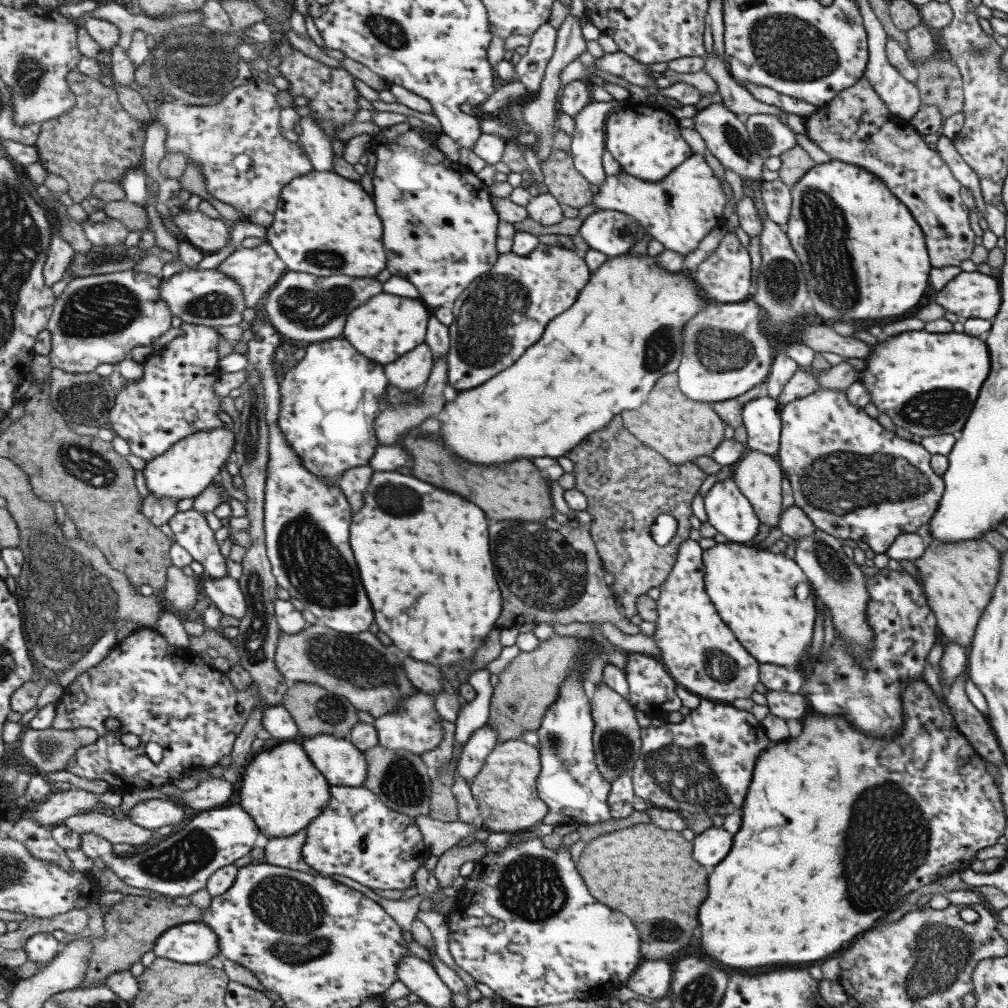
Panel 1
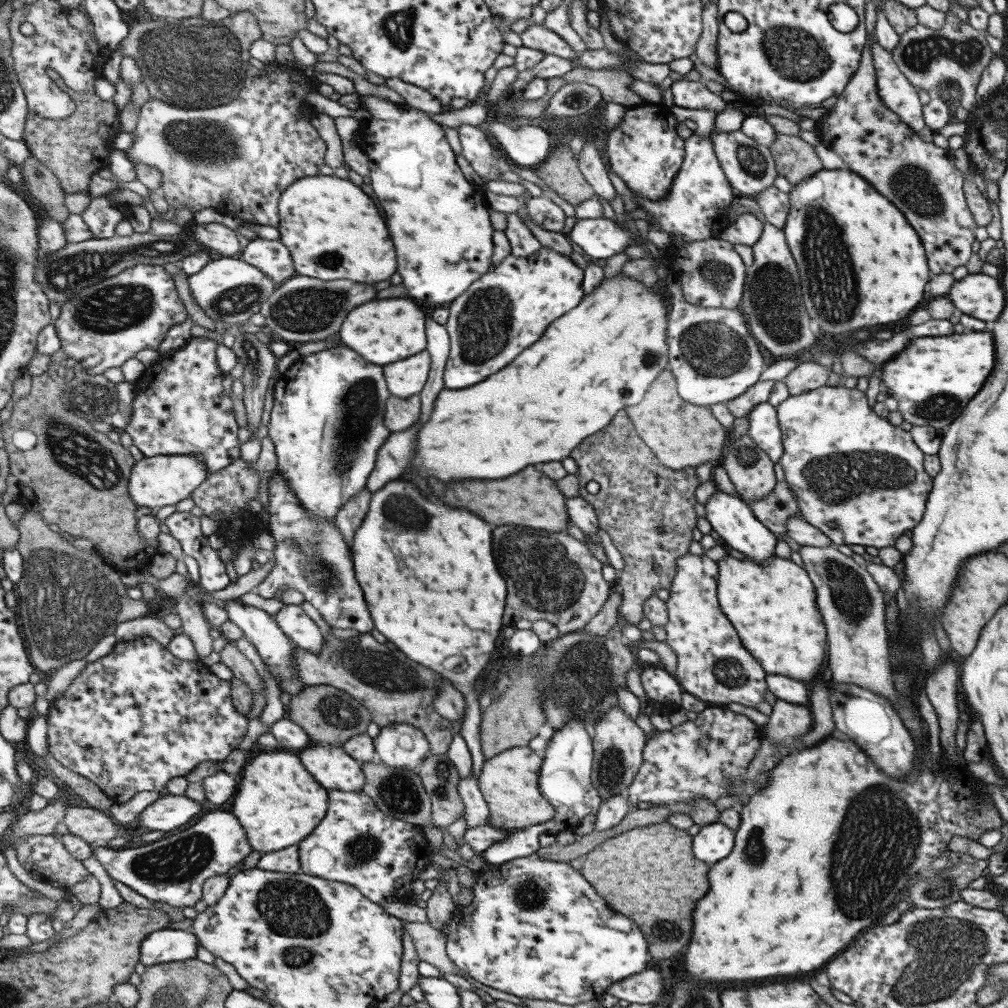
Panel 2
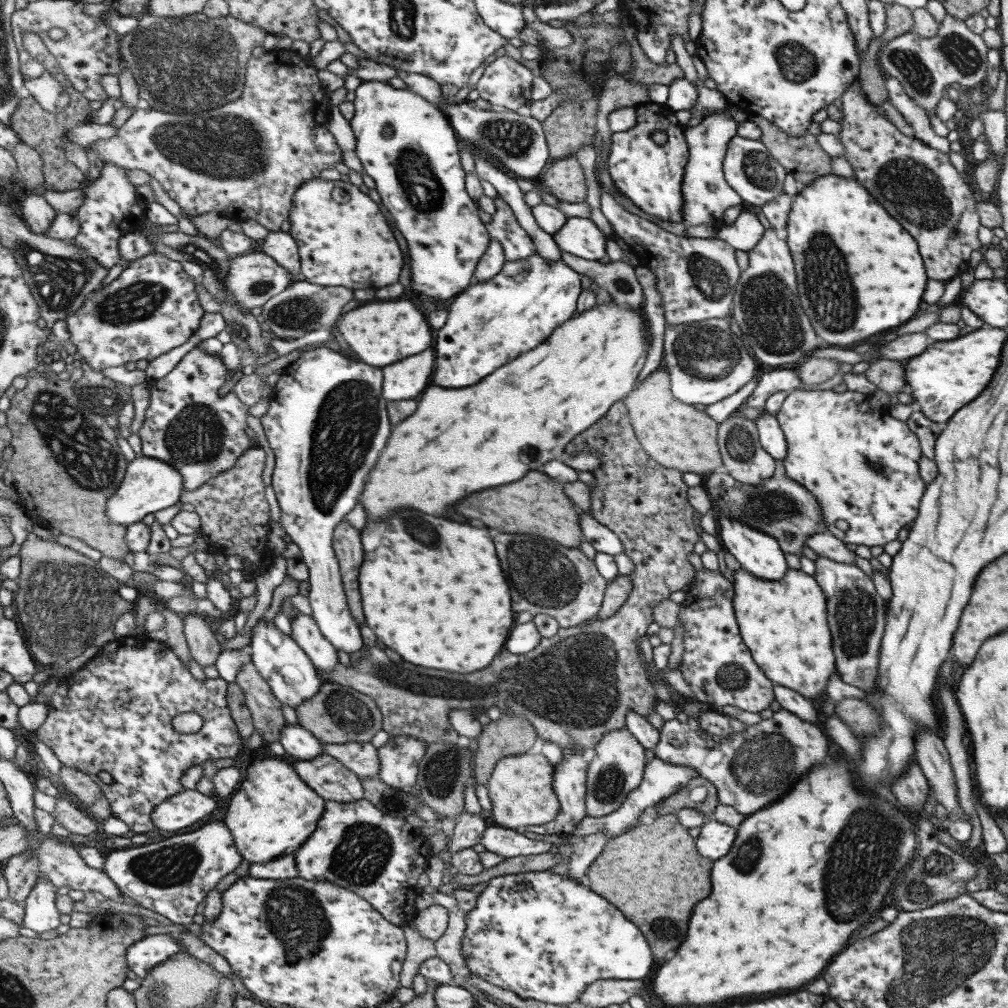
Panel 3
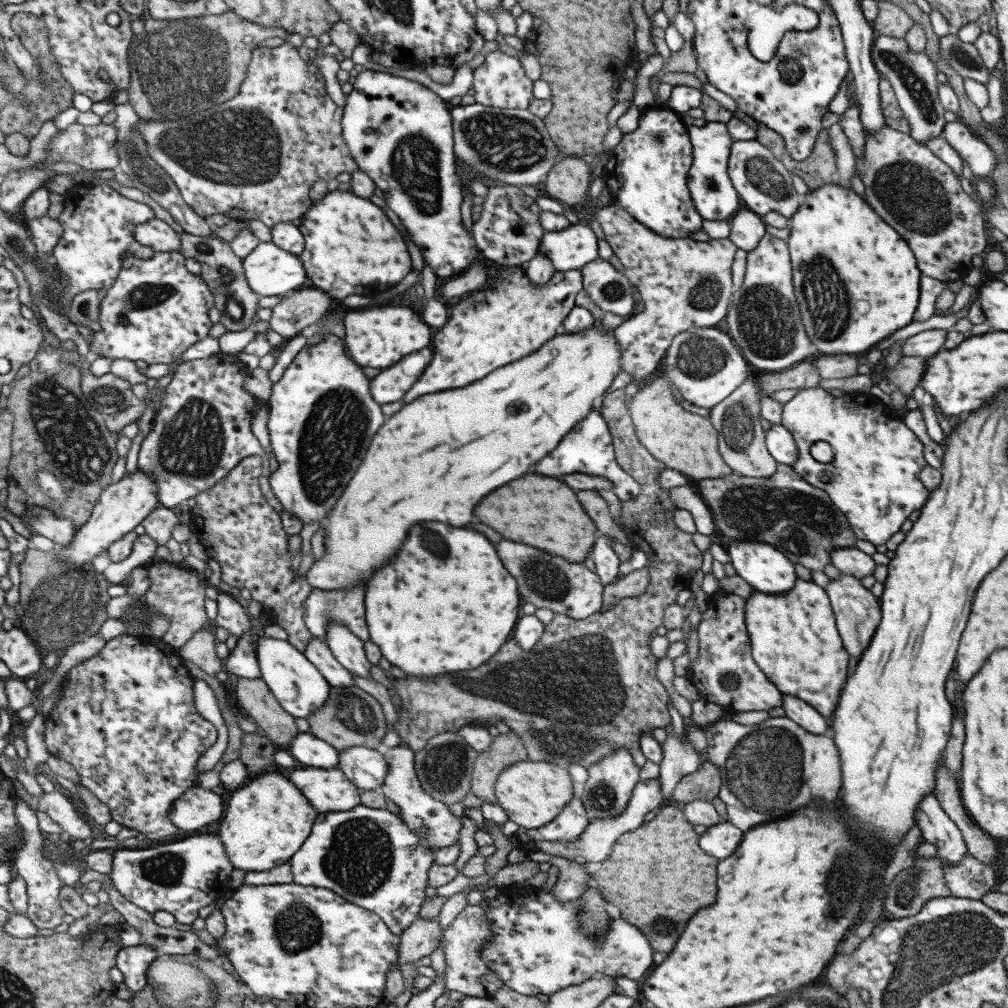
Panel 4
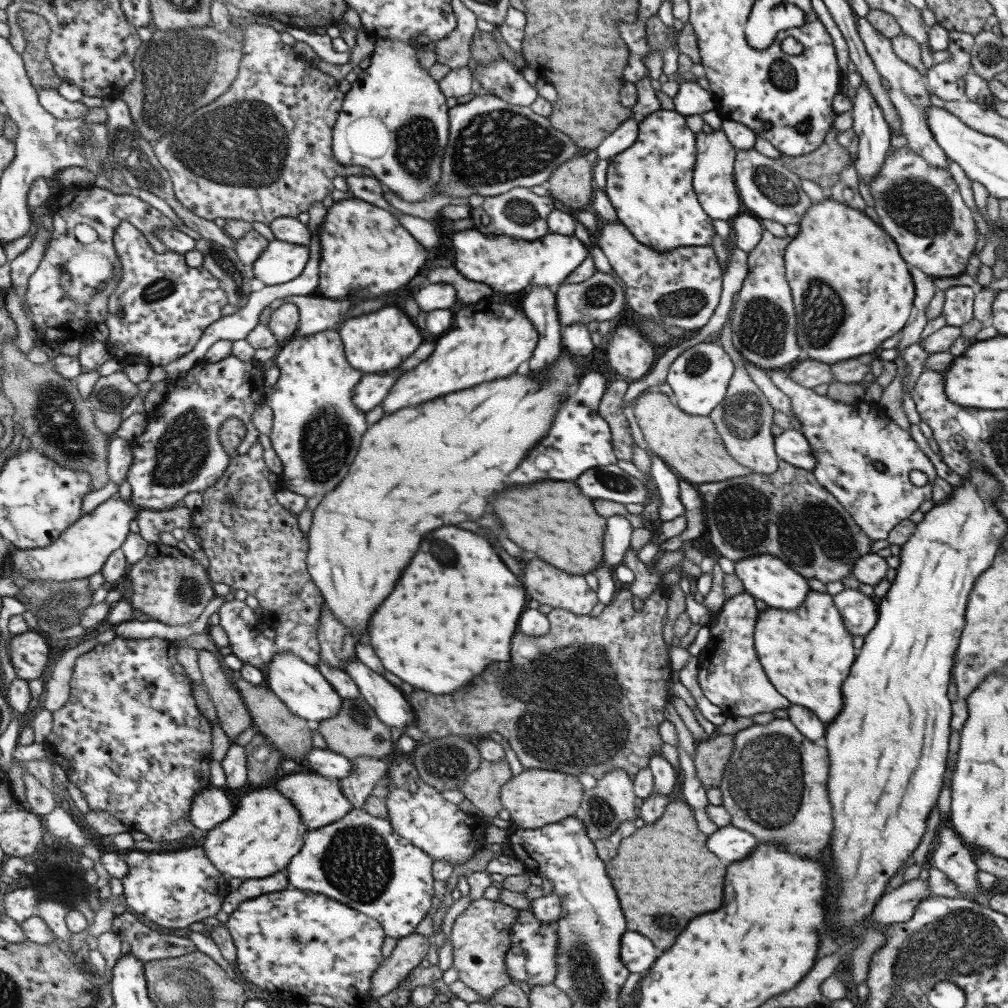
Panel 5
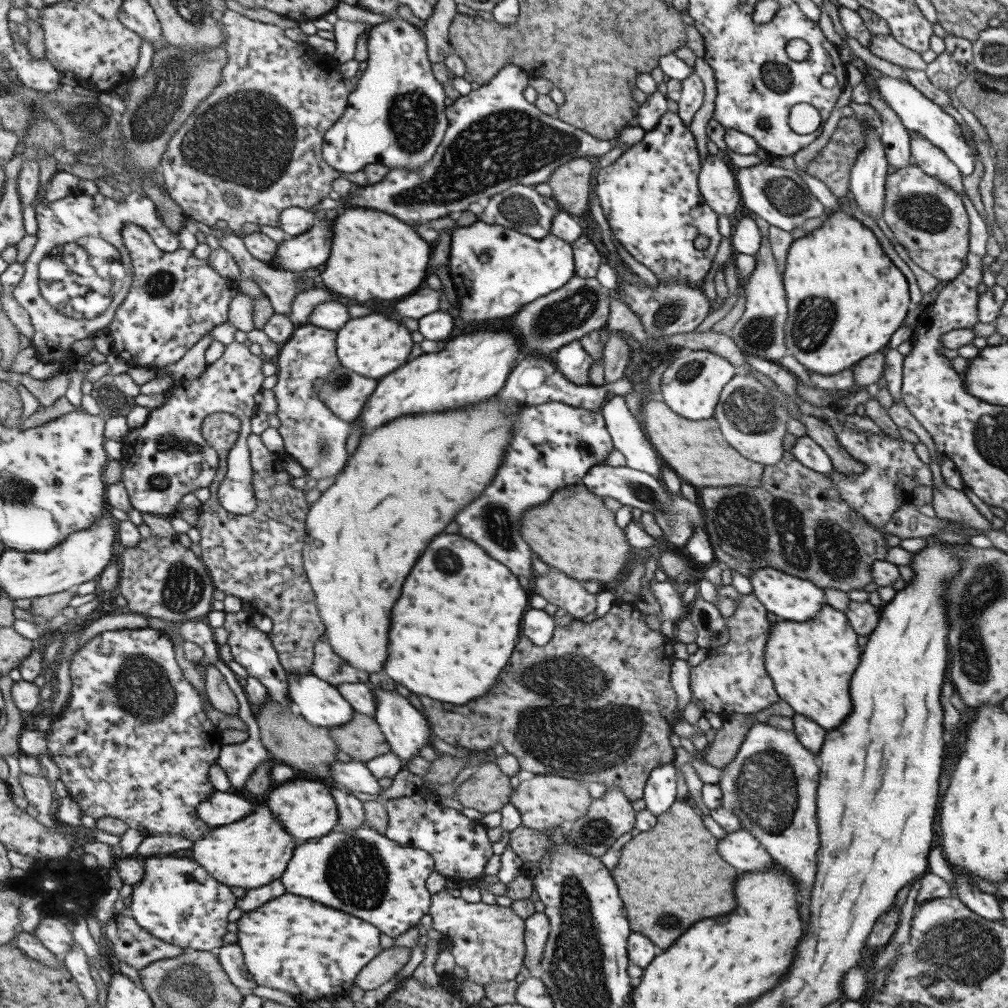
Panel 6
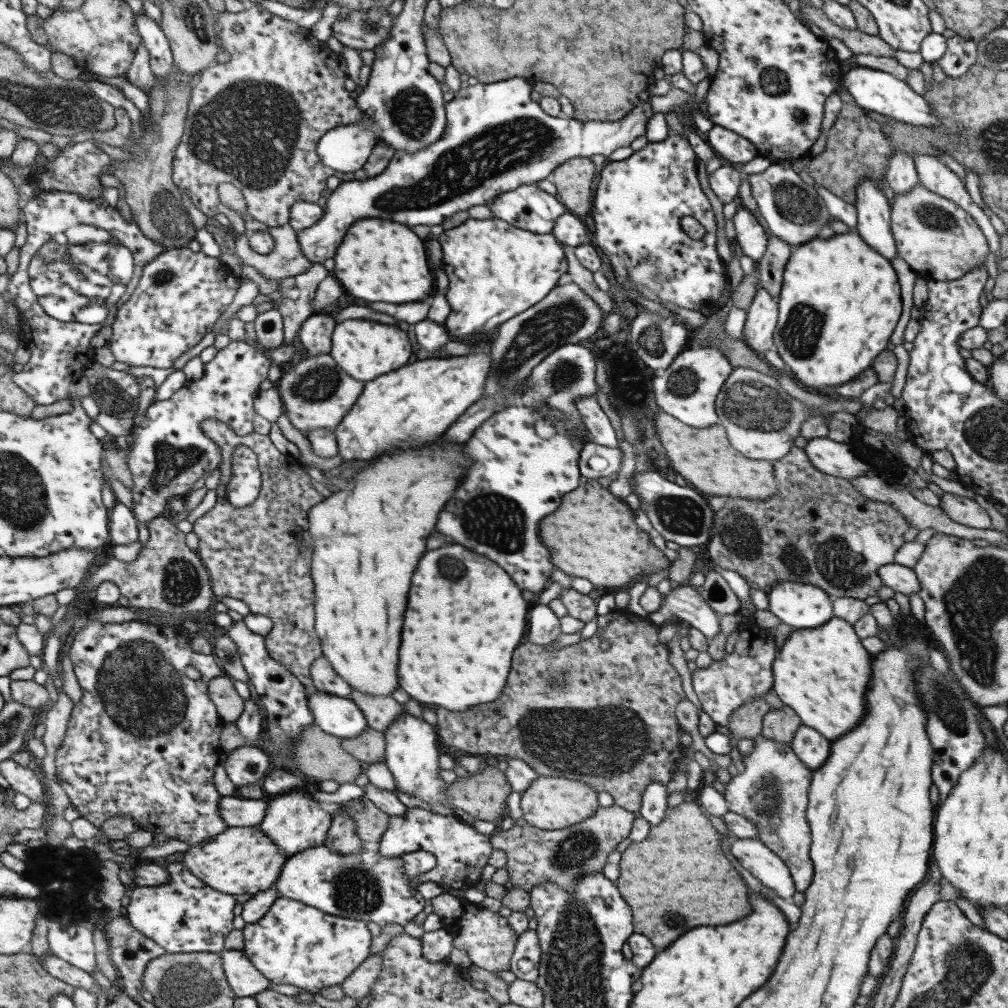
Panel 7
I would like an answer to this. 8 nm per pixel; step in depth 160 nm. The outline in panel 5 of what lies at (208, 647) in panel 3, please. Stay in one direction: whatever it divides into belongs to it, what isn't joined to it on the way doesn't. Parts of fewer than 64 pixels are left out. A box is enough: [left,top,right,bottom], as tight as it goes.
[197,650,253,742]

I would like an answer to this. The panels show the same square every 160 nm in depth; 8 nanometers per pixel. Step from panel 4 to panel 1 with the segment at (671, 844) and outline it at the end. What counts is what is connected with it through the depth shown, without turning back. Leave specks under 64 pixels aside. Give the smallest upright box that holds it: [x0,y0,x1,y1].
[574,823,707,960]

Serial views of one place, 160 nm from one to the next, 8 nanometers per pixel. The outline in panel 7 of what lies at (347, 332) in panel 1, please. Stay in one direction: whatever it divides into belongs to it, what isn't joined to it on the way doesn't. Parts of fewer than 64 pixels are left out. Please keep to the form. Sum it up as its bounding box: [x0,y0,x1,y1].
[330,320,411,383]

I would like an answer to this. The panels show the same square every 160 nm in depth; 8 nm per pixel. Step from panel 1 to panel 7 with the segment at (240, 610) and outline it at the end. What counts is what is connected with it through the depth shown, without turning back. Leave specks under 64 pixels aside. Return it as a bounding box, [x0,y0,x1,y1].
[306,688,367,738]

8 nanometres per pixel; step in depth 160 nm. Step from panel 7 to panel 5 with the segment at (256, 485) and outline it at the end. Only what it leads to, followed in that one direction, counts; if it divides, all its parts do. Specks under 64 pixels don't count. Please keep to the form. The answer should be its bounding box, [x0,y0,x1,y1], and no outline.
[125,355,264,510]

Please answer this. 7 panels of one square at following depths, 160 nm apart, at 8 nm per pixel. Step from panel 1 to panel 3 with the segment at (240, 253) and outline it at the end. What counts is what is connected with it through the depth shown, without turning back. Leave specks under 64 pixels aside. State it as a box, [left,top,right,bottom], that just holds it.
[254,230,300,278]

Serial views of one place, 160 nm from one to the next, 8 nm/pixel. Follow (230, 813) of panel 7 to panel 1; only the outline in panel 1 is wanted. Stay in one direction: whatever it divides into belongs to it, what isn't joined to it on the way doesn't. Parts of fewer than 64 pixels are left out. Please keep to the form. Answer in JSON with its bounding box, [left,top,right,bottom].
[126,799,183,830]

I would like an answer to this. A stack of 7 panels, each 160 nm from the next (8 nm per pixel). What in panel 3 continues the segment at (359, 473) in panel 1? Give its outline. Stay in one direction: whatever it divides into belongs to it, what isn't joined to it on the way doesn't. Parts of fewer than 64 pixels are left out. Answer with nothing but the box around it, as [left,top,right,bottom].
[332,521,365,627]

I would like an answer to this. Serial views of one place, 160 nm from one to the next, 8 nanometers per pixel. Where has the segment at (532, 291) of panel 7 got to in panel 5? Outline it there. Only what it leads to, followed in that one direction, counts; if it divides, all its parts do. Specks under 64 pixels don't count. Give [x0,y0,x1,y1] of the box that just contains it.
[450,229,590,299]

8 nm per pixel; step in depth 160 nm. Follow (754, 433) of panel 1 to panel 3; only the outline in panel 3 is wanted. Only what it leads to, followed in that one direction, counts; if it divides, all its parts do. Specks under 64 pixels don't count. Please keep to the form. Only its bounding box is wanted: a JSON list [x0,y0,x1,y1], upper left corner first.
[754,410,786,462]

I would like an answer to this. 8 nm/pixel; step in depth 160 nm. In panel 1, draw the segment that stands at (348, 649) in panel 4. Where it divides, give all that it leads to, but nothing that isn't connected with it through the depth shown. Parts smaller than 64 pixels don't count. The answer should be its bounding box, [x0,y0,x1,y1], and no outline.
[277,340,388,486]

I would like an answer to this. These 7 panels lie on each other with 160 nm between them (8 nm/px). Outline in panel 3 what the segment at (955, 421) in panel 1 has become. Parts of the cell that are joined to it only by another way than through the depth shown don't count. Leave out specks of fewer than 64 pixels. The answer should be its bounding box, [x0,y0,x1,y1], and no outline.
[903,328,1003,423]

